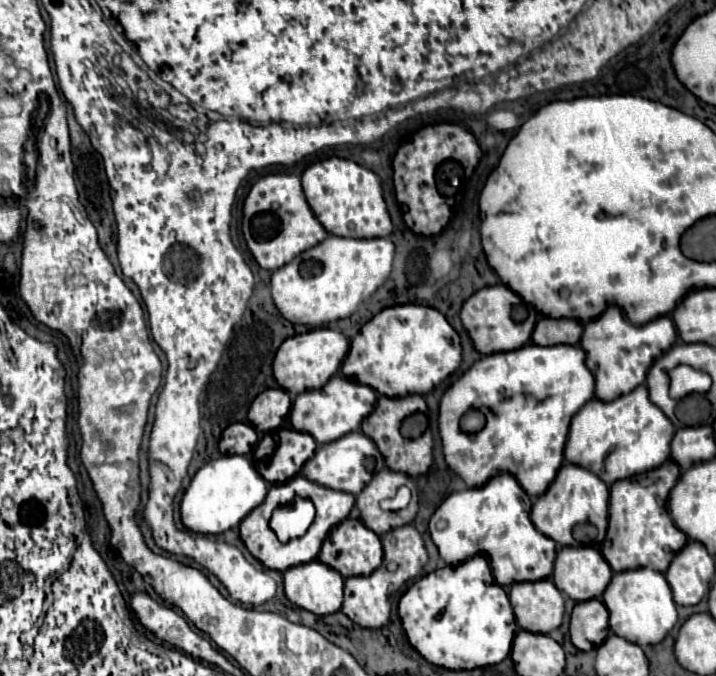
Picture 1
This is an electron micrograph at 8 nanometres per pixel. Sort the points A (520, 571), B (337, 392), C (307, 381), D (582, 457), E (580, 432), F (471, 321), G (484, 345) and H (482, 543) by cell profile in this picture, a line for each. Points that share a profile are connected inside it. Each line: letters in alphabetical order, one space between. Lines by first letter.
A H
B
C
D E
F G

